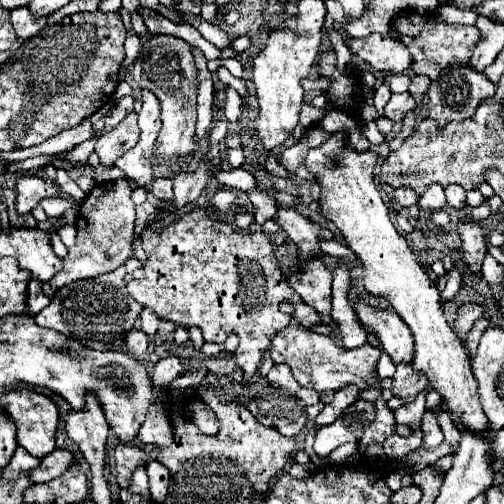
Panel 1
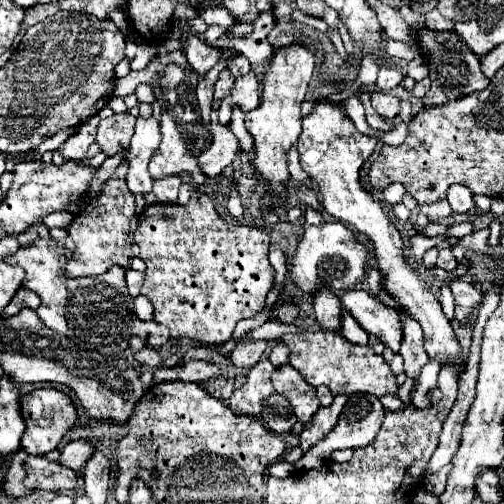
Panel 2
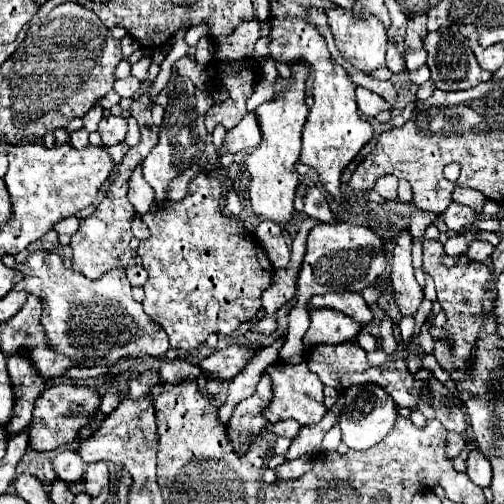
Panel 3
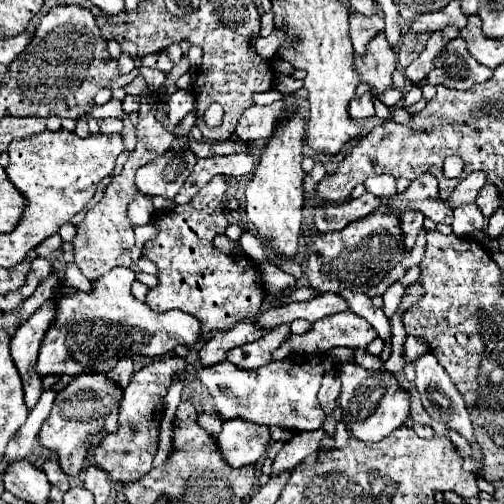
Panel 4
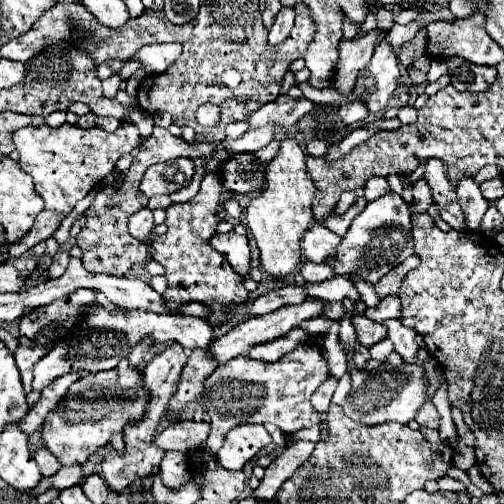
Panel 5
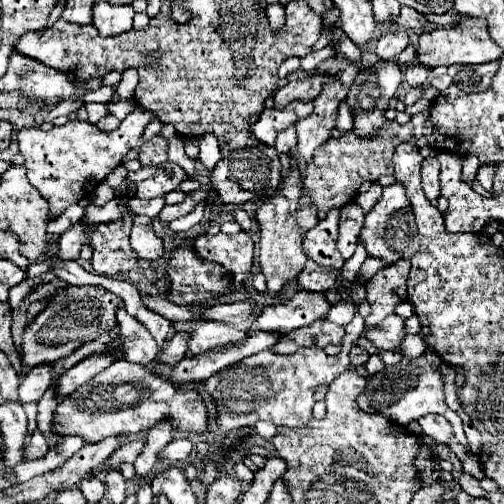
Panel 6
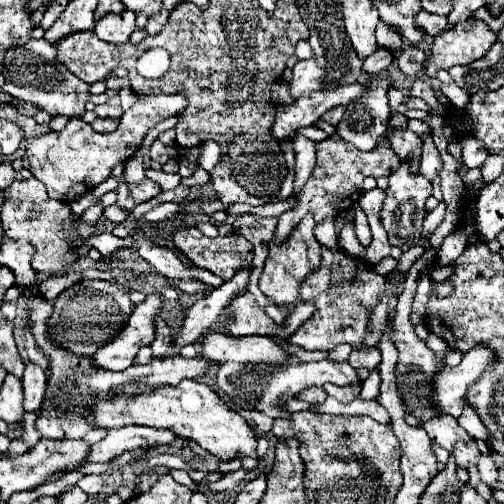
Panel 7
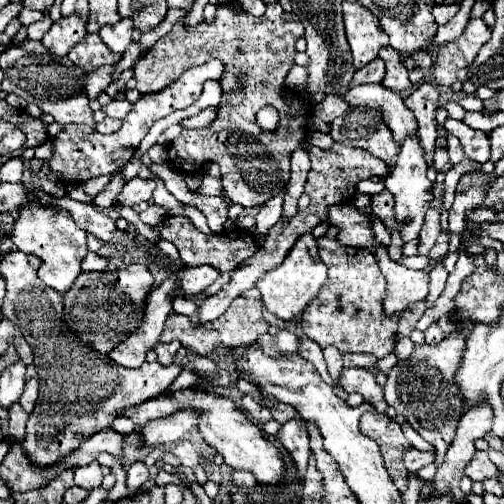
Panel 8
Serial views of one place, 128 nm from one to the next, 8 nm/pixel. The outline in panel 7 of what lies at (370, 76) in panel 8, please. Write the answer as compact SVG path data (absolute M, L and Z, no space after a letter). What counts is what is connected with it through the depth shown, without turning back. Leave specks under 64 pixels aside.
M378 48L372 56L368 56L368 58L364 60L362 70L364 70L366 74L370 74L370 76L376 76L376 74L380 74L380 72L386 72L392 62L394 62L394 54L392 54L390 50L386 50L386 48Z

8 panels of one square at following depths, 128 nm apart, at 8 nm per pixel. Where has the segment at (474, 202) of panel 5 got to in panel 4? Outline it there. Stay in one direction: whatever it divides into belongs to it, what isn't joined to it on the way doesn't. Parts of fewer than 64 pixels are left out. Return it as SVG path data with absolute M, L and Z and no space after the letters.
M464 204L460 208L454 210L454 222L452 222L452 230L456 236L470 236L470 232L484 228L486 226L486 218L482 216L480 208L476 208L476 204Z

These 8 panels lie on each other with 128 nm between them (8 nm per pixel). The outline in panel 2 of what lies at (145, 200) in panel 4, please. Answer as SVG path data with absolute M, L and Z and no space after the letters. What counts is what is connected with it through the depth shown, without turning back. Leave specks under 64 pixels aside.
M138 118L136 132L124 160L128 162L128 188L134 196L146 196L152 192L152 176L148 172L148 162L162 140L160 122L156 118Z

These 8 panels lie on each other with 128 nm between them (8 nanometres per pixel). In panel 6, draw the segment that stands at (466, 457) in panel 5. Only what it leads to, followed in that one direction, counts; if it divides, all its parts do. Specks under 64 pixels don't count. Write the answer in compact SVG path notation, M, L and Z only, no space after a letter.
M418 356L418 358L402 358L398 364L386 366L378 374L370 376L368 382L366 382L364 392L356 398L356 404L358 404L358 408L362 412L368 412L368 414L382 412L388 420L392 420L394 424L400 424L400 426L408 426L410 422L426 416L428 412L442 414L446 420L450 420L452 430L454 430L454 436L456 436L458 442L468 452L471 452L463 430L462 420L444 402L444 378L442 378L442 374L438 374L438 372L434 372L430 368L430 364L426 362L424 356Z

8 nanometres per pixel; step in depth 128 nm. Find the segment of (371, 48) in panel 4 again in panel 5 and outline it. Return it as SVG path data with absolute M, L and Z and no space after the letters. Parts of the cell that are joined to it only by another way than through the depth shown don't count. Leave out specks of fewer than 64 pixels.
M380 40L370 64L362 68L358 74L354 86L354 94L358 96L358 102L368 104L370 114L378 114L380 110L386 108L388 98L396 90L398 76L400 76L398 56L386 40Z

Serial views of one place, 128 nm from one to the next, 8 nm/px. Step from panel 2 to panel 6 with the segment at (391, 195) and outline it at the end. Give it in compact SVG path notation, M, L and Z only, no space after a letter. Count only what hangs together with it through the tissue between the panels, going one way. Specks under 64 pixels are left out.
M374 182L372 186L370 186L370 190L368 192L364 192L364 194L358 194L358 204L362 206L362 210L364 212L368 212L368 208L372 208L372 204L376 204L376 200L380 198L380 192L382 192L382 186L378 184L378 182Z

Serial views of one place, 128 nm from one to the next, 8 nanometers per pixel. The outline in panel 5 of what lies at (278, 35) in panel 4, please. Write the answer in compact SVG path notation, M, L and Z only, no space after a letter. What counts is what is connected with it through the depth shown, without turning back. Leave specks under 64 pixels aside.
M282 8L270 28L270 34L268 34L268 40L270 40L270 46L276 46L280 44L292 30L294 26L294 10L292 8Z

